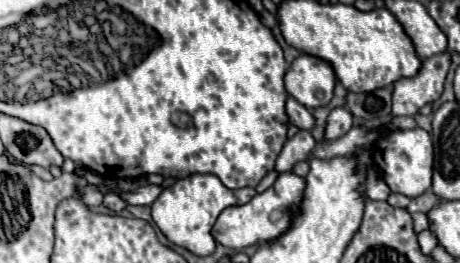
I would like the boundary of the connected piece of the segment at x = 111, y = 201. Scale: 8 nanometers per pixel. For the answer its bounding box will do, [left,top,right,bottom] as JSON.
[104,194,126,212]

